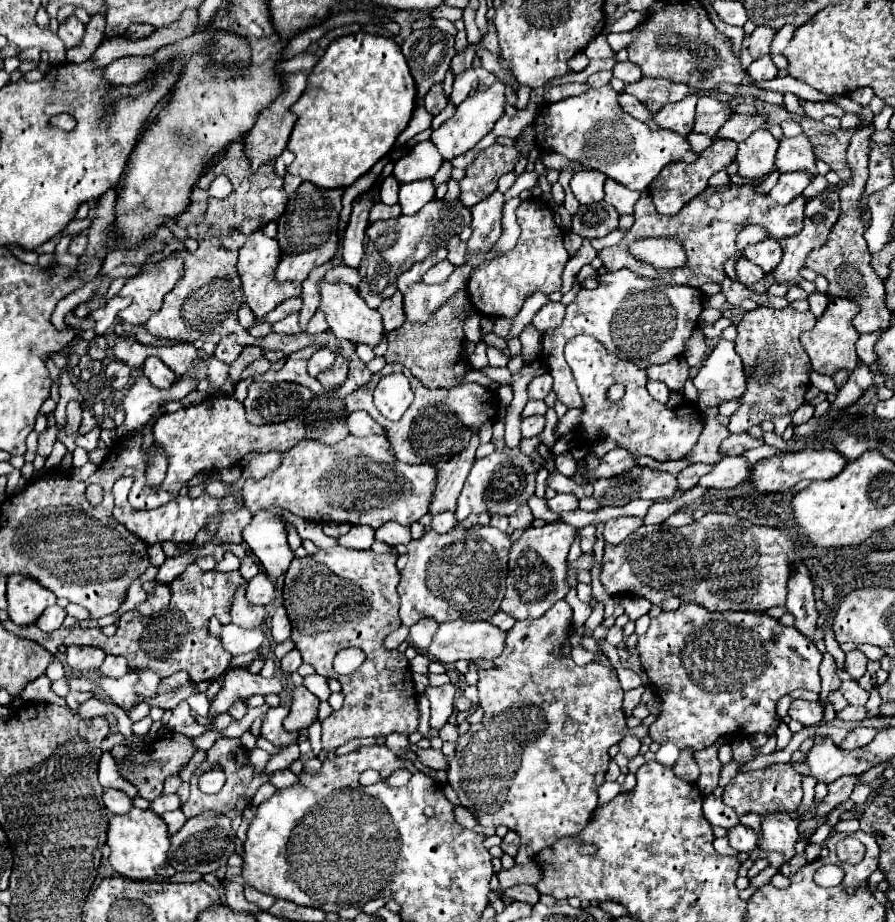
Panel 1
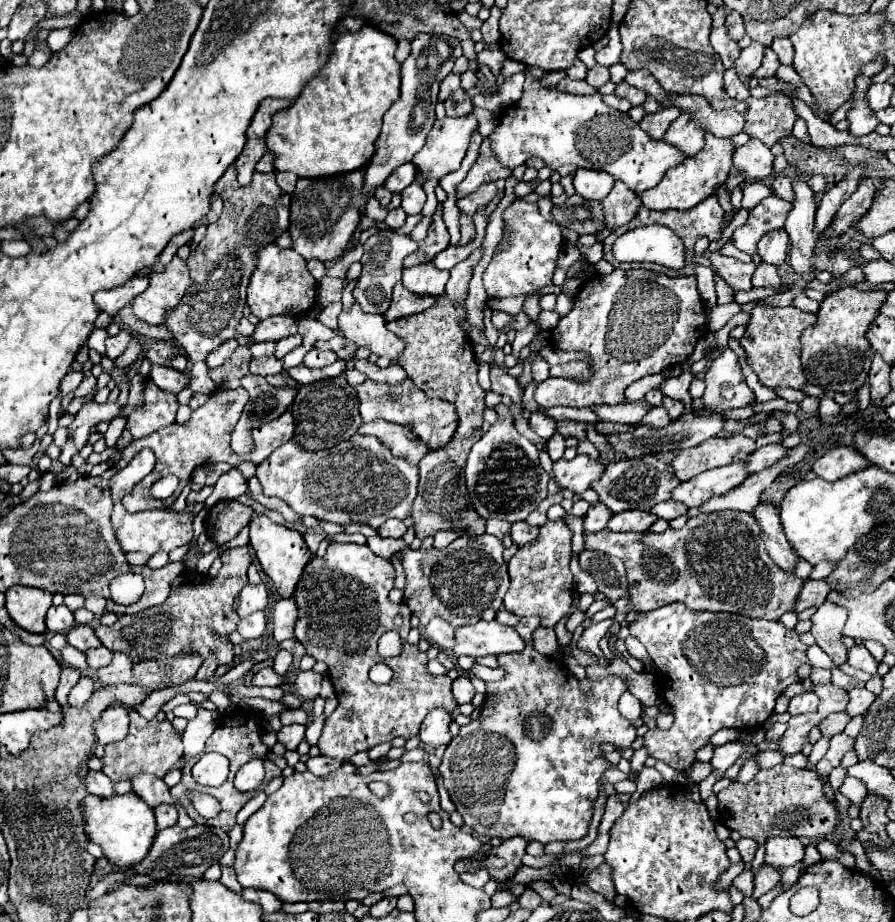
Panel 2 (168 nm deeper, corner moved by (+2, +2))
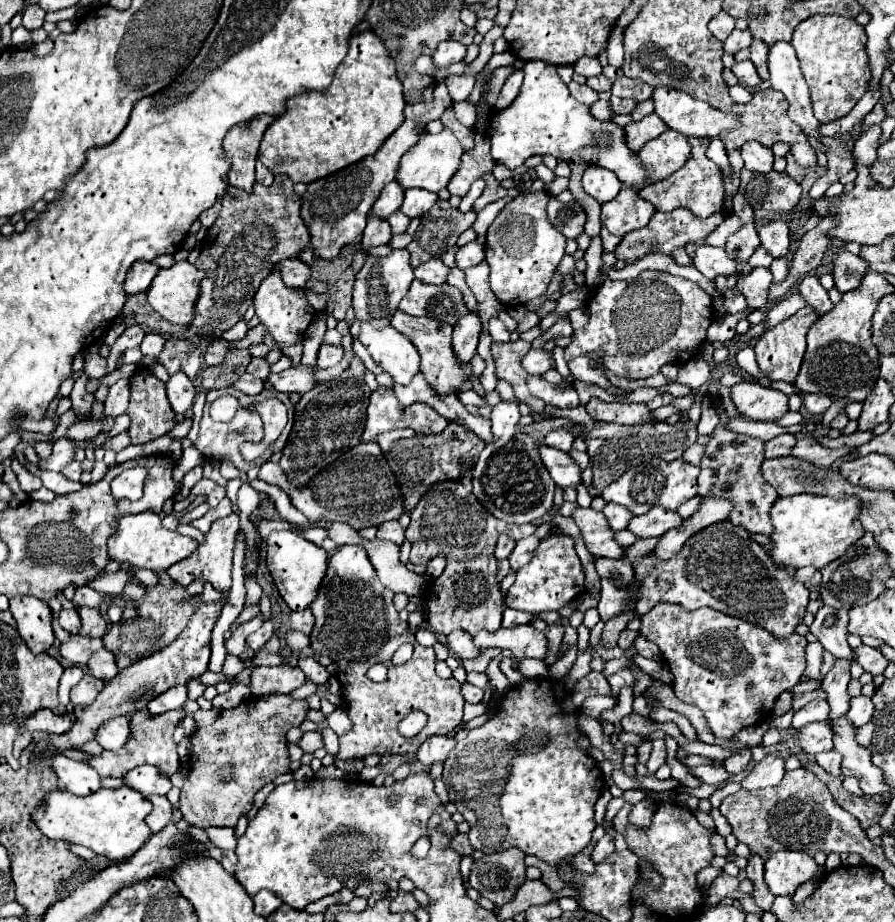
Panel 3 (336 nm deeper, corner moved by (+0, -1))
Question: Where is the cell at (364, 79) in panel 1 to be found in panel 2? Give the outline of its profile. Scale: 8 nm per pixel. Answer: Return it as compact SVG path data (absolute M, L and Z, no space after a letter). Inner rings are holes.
M363 26L359 32L341 34L321 72L305 86L303 94L291 104L291 108L281 110L273 118L267 134L267 150L275 156L275 170L295 172L299 178L321 178L363 168L375 152L383 114L399 98L401 66L395 60L395 50L397 42L371 26ZM309 148L345 148L345 152L309 152Z

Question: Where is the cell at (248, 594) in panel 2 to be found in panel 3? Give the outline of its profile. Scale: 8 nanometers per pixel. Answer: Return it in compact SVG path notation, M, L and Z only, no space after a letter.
M259 613L257 617L253 617L251 621L247 621L247 623L241 623L235 631L233 631L233 635L225 641L225 647L227 647L227 653L231 653L231 655L241 655L243 653L243 649L245 649L245 637L249 635L249 633L253 633L253 631L257 631L261 625L263 625L263 613Z

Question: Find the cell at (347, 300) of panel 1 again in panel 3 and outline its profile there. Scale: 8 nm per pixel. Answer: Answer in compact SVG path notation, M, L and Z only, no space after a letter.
M361 323L357 339L365 345L373 361L393 377L393 381L407 385L419 371L419 353L413 343L391 325L375 329L371 323Z

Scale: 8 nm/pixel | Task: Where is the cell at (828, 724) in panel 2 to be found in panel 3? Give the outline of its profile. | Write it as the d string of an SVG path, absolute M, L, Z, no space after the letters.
M831 721L809 723L807 727L795 731L795 741L809 755L829 751L833 749L833 737L835 737L835 729L831 725L833 725Z

